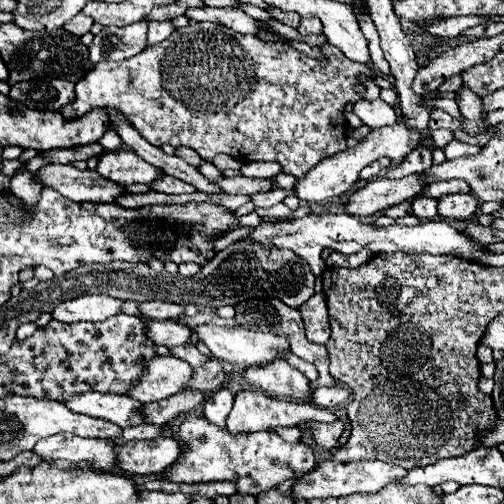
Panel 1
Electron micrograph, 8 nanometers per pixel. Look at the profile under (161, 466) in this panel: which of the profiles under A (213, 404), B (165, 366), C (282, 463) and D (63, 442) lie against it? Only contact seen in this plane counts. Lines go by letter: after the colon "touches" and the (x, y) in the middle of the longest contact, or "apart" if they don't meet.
A: apart
B: apart
C: touches (179, 455)
D: touches (118, 457)

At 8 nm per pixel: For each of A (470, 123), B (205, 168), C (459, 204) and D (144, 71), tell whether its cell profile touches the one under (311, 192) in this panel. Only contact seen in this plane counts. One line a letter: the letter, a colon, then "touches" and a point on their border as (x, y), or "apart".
A: apart
B: apart
C: apart
D: touches (320, 161)

